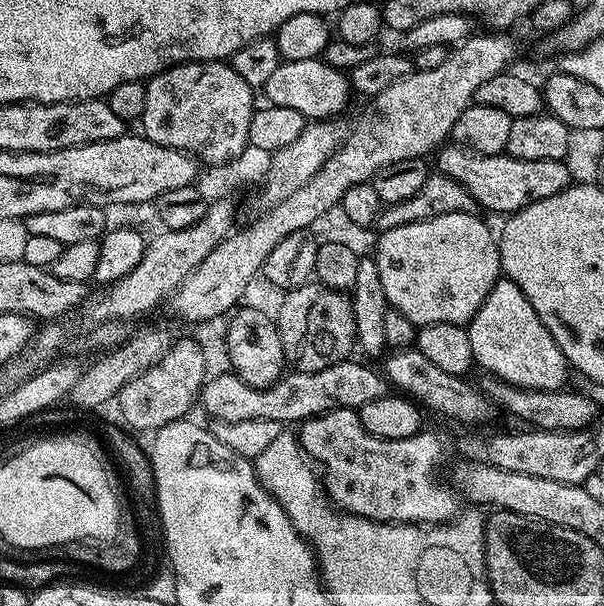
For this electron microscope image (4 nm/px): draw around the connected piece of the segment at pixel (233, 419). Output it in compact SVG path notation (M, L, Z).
M355 359L338 361L332 367L324 367L324 371L300 373L290 371L274 382L268 389L257 389L244 379L240 379L233 371L218 373L203 384L200 392L200 405L203 405L218 423L231 425L248 419L261 421L295 421L301 423L309 418L317 417L331 409L353 409L357 411L377 397L387 396L388 385L374 369L361 365Z

